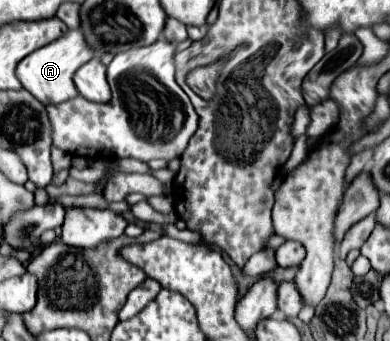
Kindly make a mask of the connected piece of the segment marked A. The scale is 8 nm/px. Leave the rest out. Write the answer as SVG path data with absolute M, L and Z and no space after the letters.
M68 30L62 38L36 50L36 54L28 54L28 58L24 58L24 62L20 62L20 66L16 68L16 76L20 78L22 86L28 92L32 92L42 104L60 104L64 100L78 96L72 76L94 54L96 52L90 48L90 44L86 42L84 34L80 34L80 30Z

